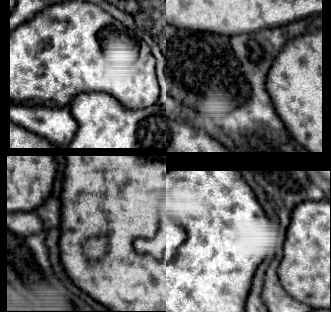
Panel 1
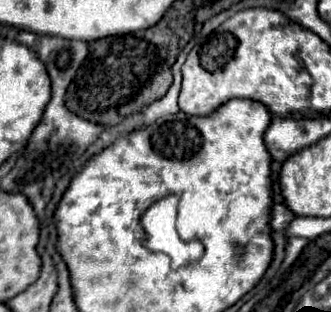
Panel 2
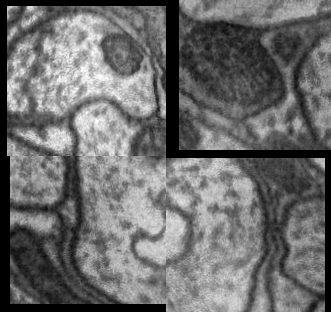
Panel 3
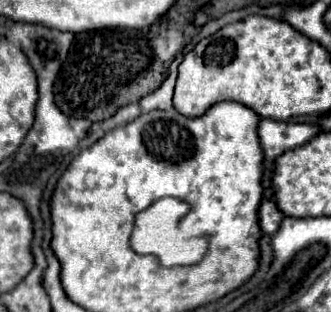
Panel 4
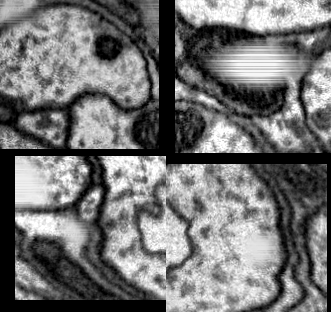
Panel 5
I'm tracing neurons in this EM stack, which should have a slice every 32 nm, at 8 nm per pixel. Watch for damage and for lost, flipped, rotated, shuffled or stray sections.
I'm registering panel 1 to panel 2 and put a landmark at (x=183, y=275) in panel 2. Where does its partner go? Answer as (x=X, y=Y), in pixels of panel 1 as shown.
(x=149, y=269)

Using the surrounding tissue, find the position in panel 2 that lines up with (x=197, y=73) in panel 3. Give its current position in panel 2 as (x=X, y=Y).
(x=144, y=79)

